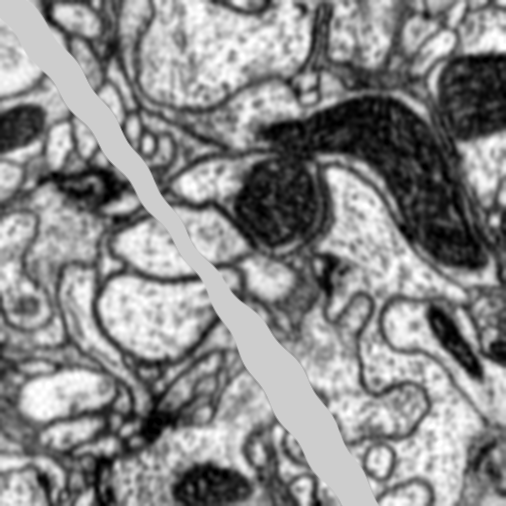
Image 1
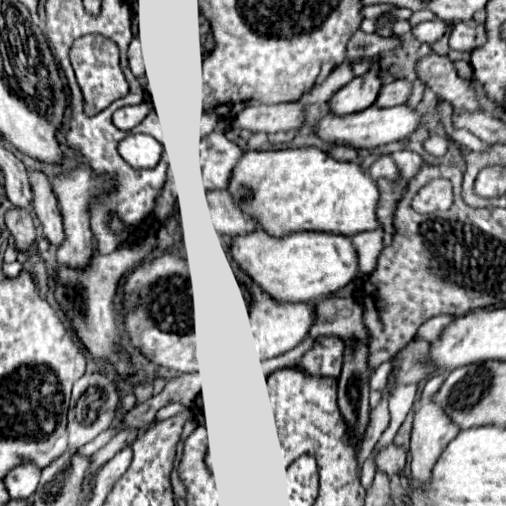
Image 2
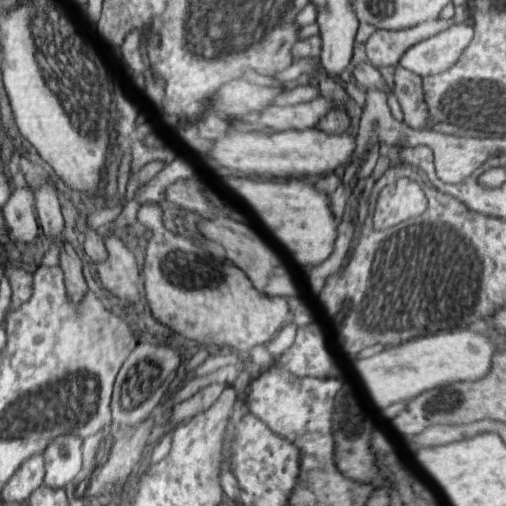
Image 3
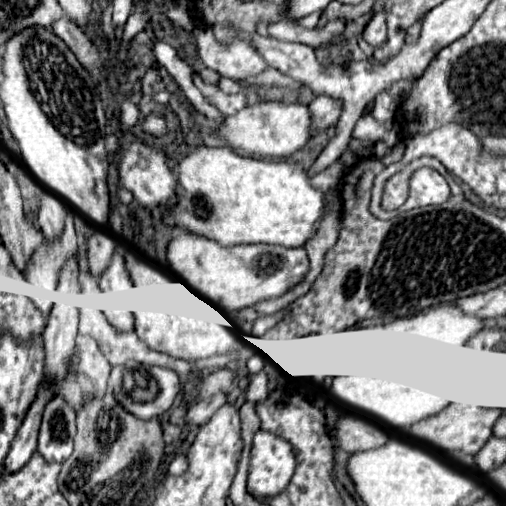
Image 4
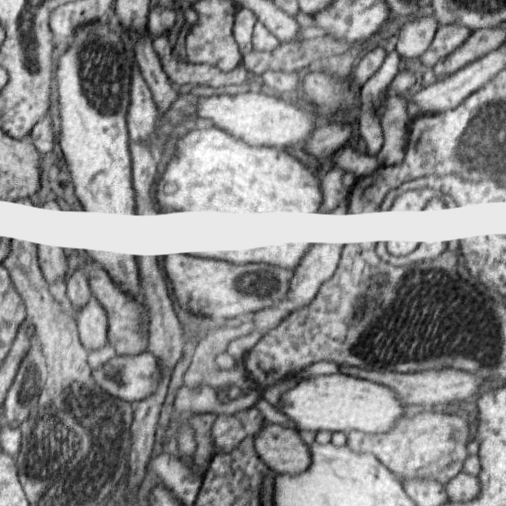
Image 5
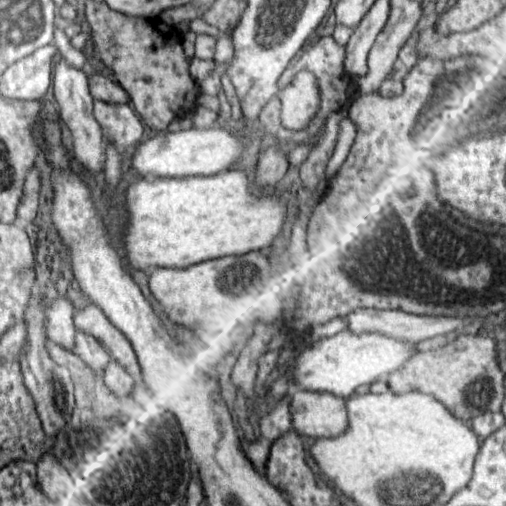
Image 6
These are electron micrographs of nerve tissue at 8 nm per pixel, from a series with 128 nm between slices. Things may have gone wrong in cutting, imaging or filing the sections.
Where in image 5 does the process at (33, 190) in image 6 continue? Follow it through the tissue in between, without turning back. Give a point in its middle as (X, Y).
(42, 136)

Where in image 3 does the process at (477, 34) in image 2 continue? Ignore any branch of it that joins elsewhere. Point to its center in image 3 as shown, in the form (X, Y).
(437, 55)

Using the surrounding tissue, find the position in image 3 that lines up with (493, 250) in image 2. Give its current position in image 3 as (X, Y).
(441, 259)

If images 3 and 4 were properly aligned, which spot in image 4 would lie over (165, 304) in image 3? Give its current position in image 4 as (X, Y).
(152, 322)

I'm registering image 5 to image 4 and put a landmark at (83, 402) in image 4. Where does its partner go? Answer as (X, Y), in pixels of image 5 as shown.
(50, 392)

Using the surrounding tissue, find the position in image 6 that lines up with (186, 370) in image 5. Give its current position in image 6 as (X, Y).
(219, 364)

